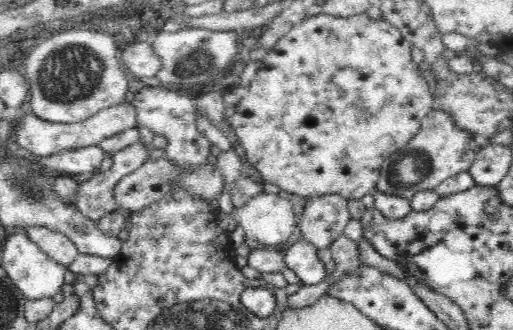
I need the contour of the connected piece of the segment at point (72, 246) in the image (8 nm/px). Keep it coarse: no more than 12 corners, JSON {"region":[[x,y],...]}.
{"region":[[44,226],[25,229],[50,259],[69,267],[76,244]]}

